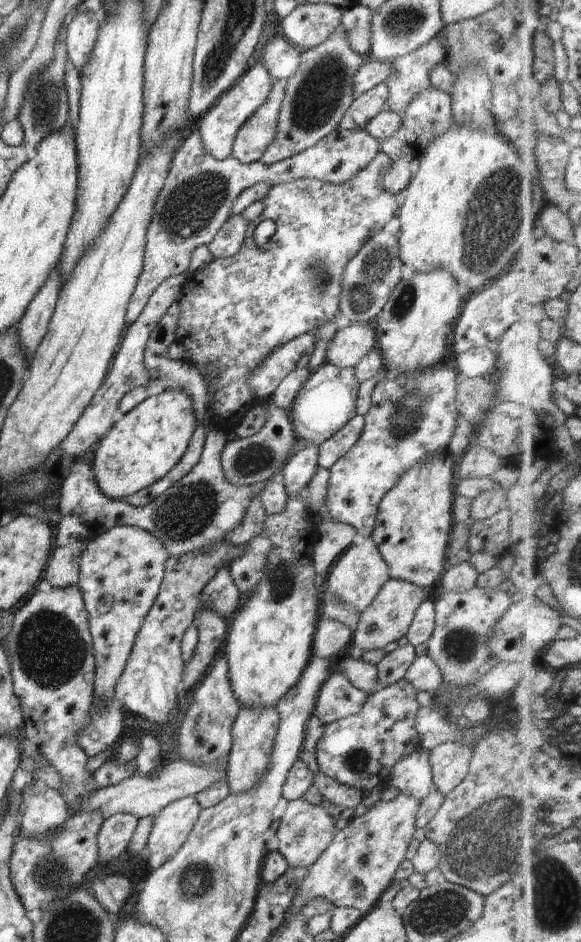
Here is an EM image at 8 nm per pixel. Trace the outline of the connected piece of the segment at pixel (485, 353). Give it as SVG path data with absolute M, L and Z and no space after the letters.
M476 347L456 355L456 368L462 378L475 379L493 374L497 356L487 347Z

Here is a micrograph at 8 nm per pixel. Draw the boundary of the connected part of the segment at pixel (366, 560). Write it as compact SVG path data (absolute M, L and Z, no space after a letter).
M369 538L361 545L350 545L344 554L327 570L326 581L322 591L332 593L343 603L352 605L361 612L371 604L382 585L389 579L389 568L378 547Z

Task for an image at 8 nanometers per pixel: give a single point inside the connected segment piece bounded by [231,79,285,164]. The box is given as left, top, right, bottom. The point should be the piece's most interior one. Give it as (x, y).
(255, 135)

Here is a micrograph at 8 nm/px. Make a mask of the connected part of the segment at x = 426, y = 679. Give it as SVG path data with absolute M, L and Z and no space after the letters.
M428 656L416 657L406 671L405 678L418 692L433 693L443 682L439 666Z

